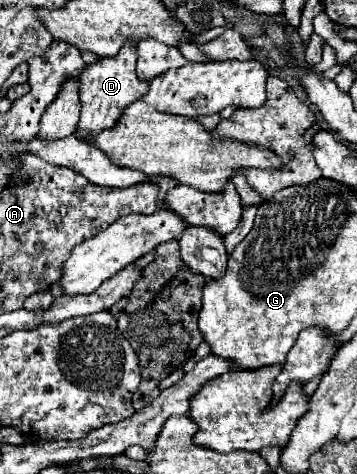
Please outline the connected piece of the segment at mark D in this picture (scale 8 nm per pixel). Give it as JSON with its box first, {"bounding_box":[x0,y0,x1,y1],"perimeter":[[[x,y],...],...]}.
{"bounding_box":[78,41,148,139],"perimeter":[[[126,41],[124,49],[118,51],[116,57],[98,57],[96,63],[90,63],[84,67],[84,73],[80,75],[80,101],[82,101],[82,113],[78,121],[78,139],[86,139],[92,135],[98,135],[102,129],[108,129],[116,123],[122,109],[130,105],[132,101],[140,99],[148,91],[148,81],[140,81],[136,77],[136,43]]]}

